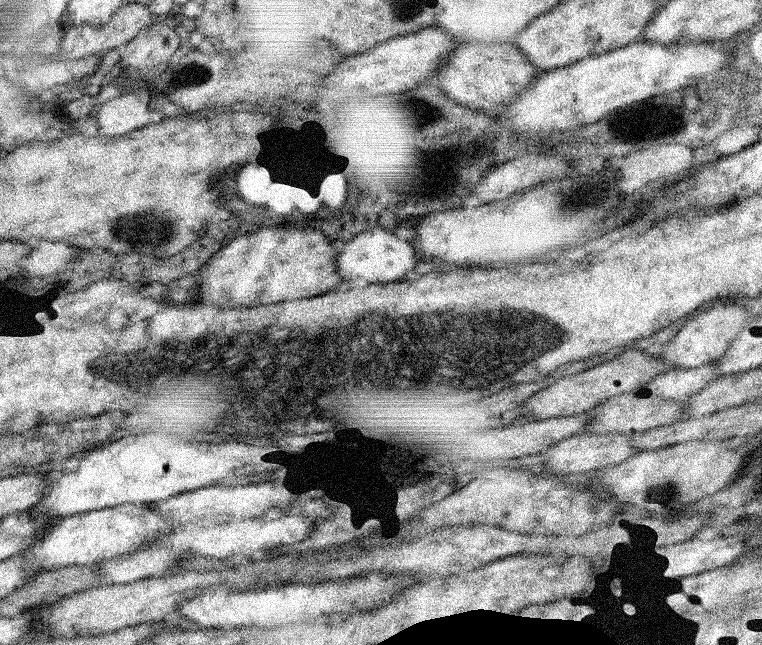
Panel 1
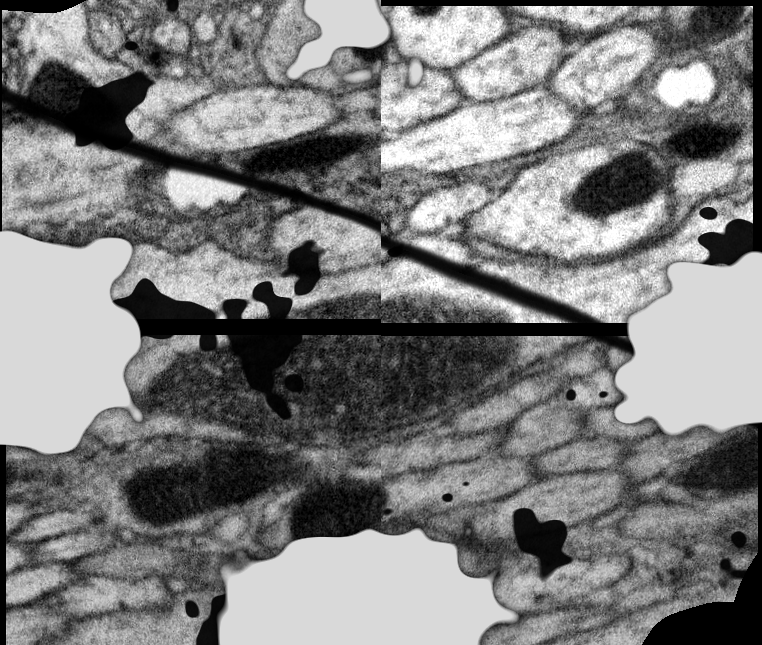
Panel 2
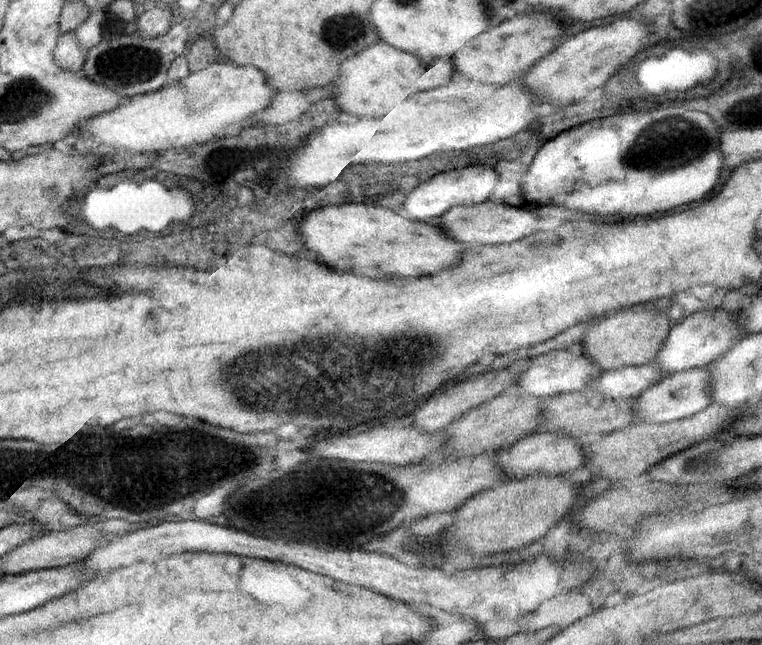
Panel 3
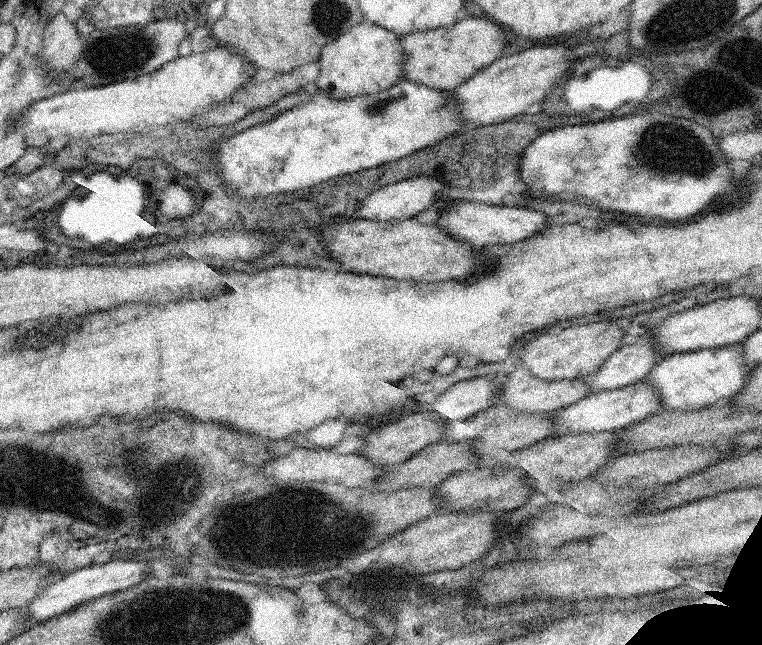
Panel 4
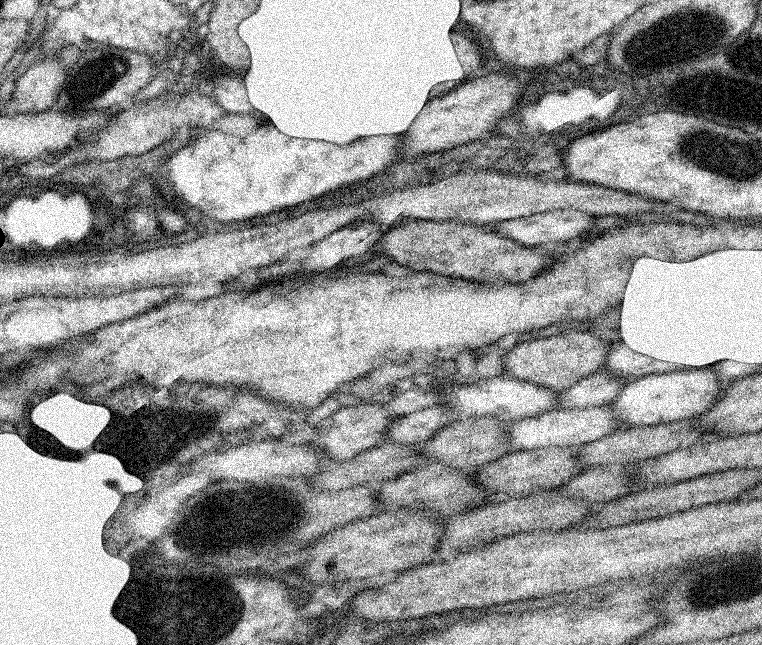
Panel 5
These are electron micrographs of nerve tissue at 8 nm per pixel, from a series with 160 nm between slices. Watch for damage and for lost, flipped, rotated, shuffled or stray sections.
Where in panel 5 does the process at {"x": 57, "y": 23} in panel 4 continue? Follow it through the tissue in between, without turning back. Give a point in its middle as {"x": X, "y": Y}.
{"x": 38, "y": 89}

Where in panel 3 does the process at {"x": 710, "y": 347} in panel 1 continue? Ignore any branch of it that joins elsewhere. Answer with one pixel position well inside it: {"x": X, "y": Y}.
{"x": 633, "y": 337}

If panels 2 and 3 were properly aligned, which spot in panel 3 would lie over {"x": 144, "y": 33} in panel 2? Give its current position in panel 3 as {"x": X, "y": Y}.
{"x": 124, "y": 35}

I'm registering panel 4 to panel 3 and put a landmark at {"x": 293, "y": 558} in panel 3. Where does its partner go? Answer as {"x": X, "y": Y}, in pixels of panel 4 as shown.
{"x": 299, "y": 586}

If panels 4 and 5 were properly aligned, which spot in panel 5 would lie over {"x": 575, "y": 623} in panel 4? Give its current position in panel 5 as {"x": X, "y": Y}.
{"x": 573, "y": 611}

